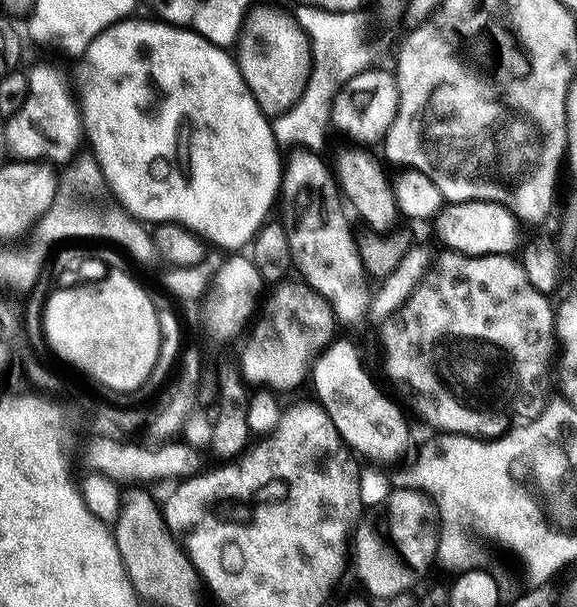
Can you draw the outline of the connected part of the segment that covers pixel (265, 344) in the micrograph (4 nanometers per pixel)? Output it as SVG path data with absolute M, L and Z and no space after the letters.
M282 281L273 288L274 291L261 304L262 316L253 320L254 328L250 331L250 336L246 339L246 344L242 347L242 367L240 374L247 384L258 389L269 389L274 393L280 391L290 391L293 387L298 387L302 382L307 382L312 371L312 364L335 338L334 325L336 318L334 310L330 307L330 302L320 292L313 291L307 283L301 281Z

